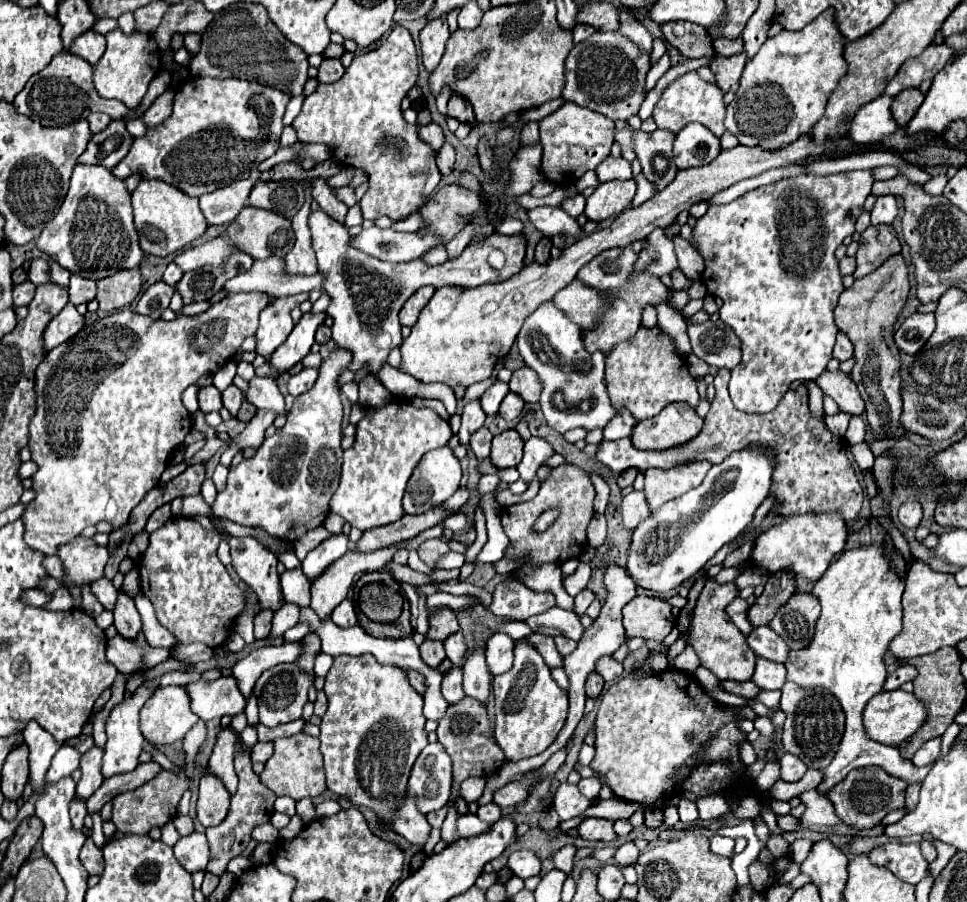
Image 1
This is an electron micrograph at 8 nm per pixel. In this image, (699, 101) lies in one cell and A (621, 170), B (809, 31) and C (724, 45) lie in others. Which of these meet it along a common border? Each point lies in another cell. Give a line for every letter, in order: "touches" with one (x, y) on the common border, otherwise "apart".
A: apart
B: touches (724, 118)
C: apart

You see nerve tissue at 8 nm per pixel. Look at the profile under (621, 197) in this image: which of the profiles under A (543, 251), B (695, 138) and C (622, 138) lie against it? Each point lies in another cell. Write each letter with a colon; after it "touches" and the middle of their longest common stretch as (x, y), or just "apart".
A: apart
B: apart
C: apart

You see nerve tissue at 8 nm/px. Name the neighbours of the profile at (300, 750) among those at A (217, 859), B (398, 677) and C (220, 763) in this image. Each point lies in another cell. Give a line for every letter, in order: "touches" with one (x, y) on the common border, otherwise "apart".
A: touches (267, 786)
B: touches (322, 762)
C: apart

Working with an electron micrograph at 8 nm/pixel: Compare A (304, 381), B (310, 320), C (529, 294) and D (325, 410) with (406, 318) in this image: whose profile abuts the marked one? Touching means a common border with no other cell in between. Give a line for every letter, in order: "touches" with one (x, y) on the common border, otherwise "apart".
A: apart
B: apart
C: touches (423, 308)
D: apart

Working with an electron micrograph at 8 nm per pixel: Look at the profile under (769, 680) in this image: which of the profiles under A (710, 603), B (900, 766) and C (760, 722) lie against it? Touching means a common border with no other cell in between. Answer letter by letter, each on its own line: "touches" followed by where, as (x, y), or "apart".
A: touches (754, 668)
B: touches (786, 671)
C: apart

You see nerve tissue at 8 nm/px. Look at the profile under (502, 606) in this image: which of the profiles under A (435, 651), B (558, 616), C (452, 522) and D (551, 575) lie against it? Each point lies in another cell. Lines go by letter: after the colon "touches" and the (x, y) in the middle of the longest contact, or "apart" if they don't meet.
A: apart
B: touches (539, 613)
C: apart
D: touches (534, 591)

